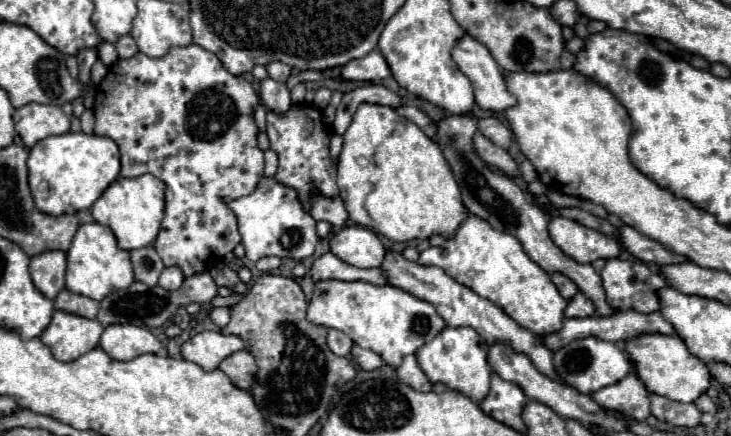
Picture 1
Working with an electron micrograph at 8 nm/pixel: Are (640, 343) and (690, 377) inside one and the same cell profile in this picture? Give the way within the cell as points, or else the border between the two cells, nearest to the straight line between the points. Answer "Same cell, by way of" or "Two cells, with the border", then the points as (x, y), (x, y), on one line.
Same cell, by way of (655, 341), (668, 360), (677, 373)

